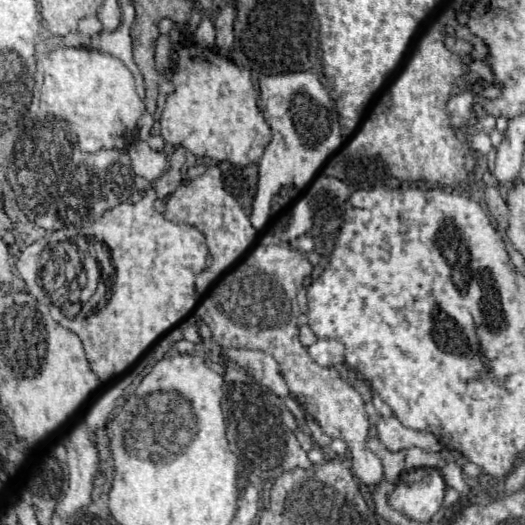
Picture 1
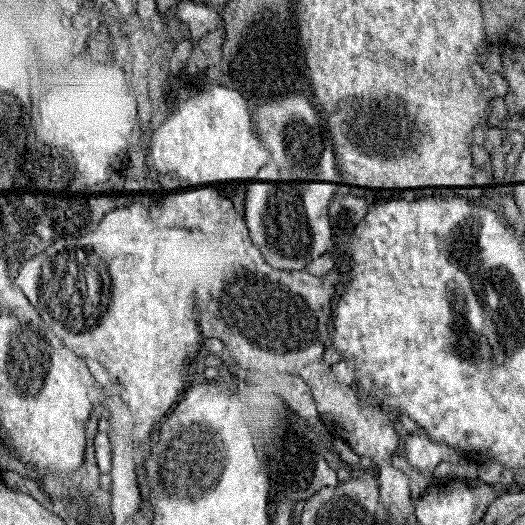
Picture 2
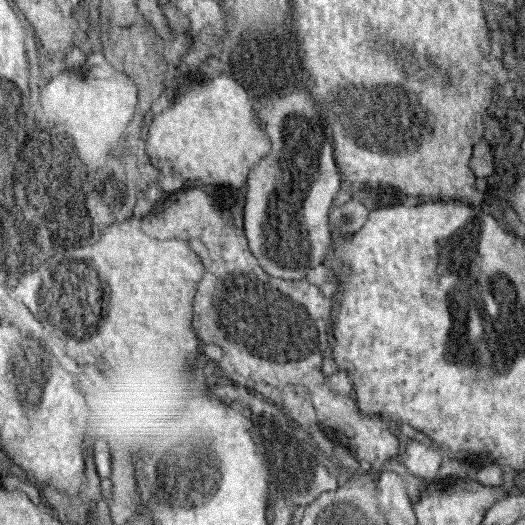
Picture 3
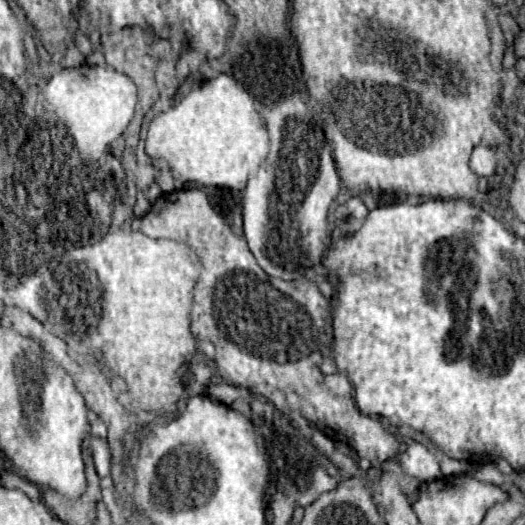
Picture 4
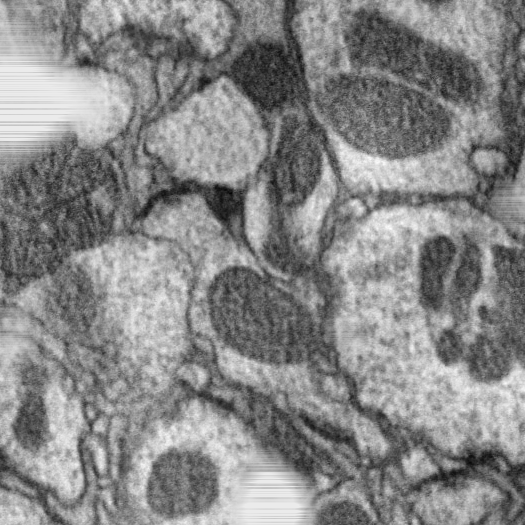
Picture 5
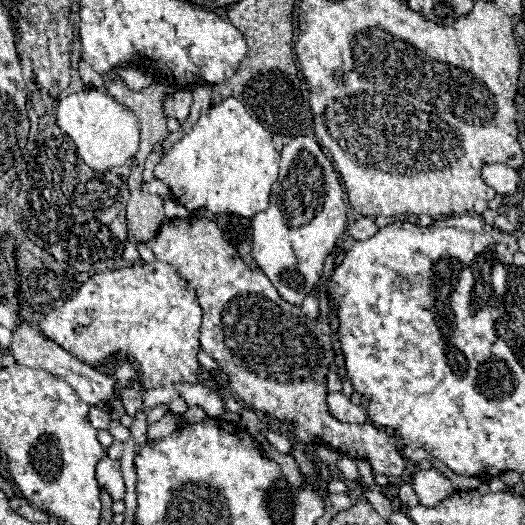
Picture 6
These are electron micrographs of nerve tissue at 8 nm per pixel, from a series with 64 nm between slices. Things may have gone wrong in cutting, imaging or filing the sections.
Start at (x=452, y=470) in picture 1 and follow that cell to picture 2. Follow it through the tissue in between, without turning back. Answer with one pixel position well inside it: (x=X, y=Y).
(x=510, y=507)

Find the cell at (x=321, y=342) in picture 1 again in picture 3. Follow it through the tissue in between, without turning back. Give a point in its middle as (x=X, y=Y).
(x=341, y=382)

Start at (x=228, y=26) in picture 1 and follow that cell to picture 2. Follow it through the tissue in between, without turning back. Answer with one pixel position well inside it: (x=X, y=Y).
(x=208, y=52)

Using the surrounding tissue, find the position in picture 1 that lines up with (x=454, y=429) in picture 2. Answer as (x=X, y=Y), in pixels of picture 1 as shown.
(x=427, y=415)

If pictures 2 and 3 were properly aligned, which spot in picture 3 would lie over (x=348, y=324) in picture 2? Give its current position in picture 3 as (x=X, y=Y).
(x=348, y=334)

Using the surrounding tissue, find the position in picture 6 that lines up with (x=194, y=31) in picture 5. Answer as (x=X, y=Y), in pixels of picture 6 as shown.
(x=200, y=55)

